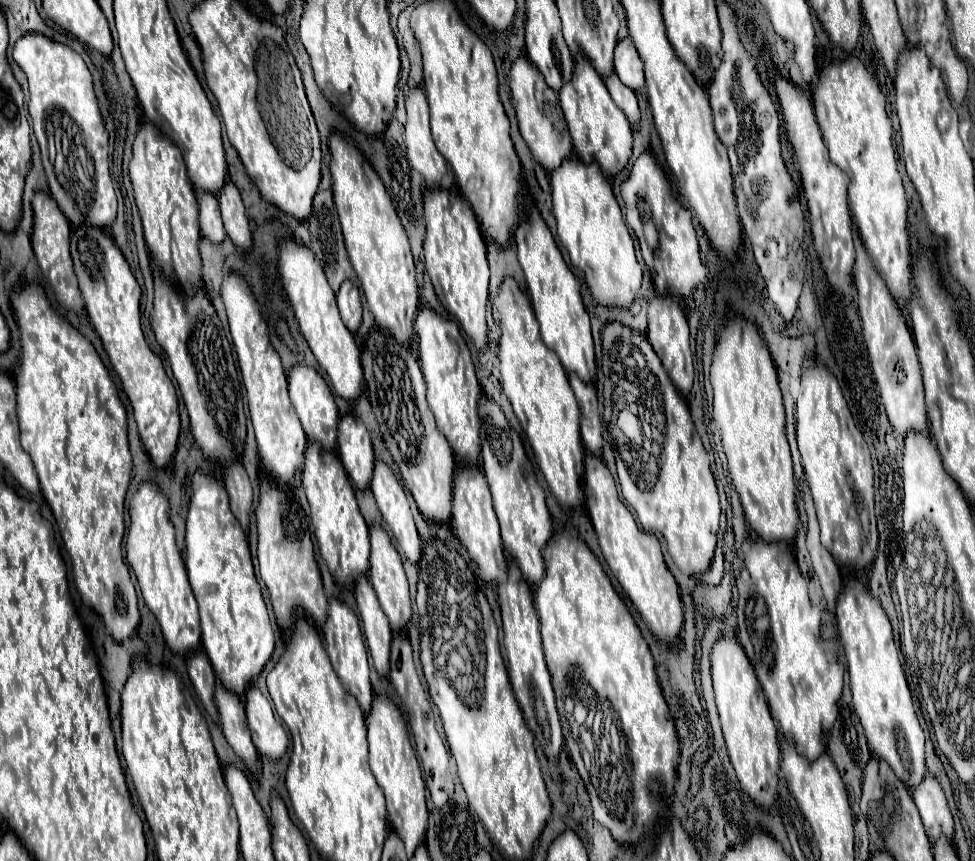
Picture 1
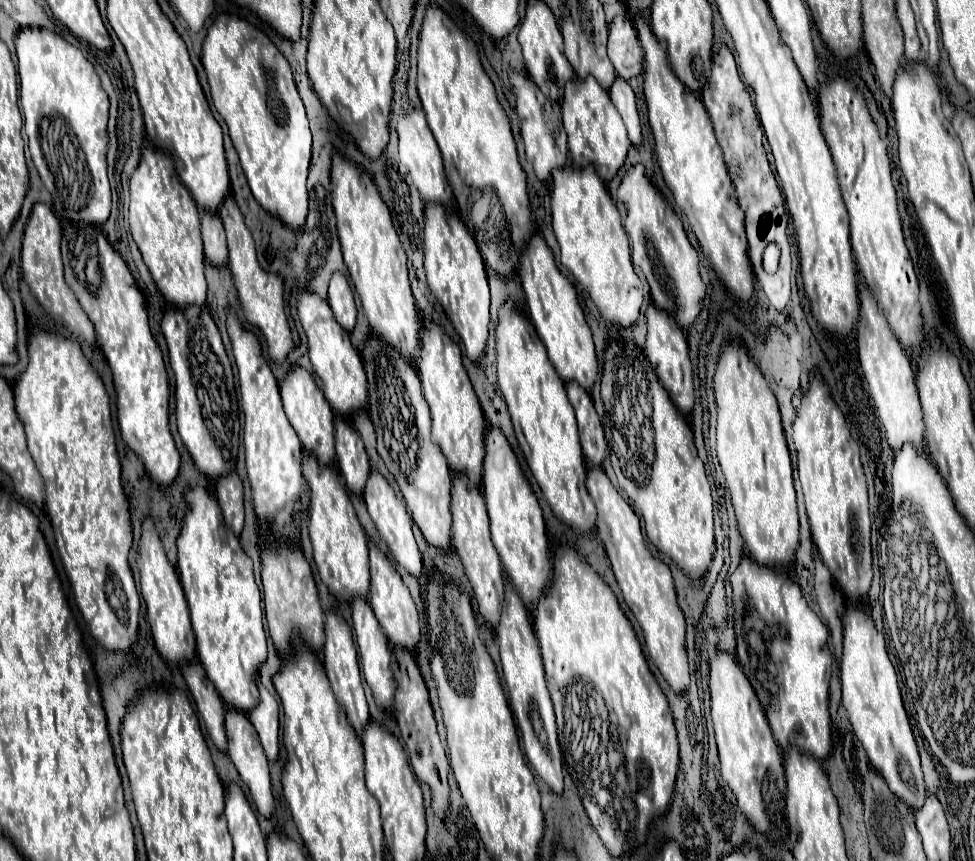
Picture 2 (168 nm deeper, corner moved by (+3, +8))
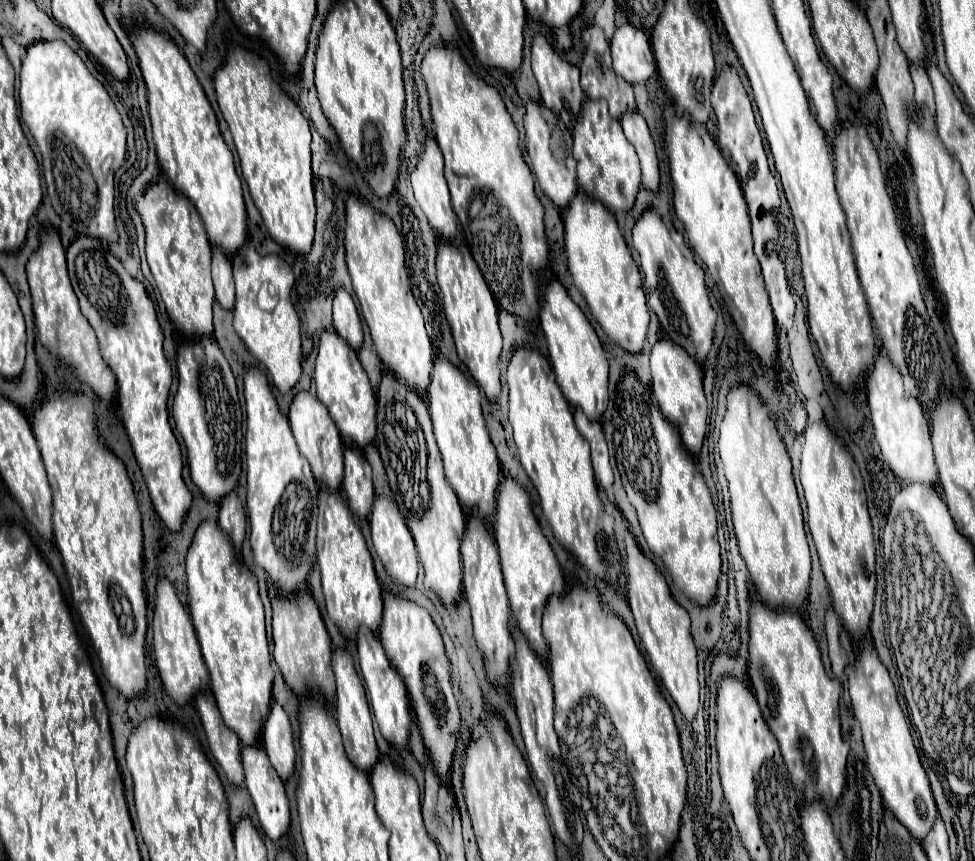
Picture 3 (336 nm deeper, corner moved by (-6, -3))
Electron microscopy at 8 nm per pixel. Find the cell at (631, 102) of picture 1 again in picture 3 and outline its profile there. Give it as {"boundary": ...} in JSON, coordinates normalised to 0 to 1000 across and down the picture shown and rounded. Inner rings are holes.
{"boundary":[[[641,130],[637,137],[639,151],[643,163],[651,170],[653,181],[657,186],[657,197],[659,197],[659,216],[664,221],[674,221],[676,218],[676,188],[672,179],[672,167],[666,156],[666,149],[655,130]]]}

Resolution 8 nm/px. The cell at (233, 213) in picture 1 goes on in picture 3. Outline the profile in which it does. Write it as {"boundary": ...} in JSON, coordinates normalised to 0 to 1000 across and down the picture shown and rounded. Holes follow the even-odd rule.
{"boundary":[[[251,283],[239,295],[239,316],[243,330],[241,348],[241,383],[249,393],[255,409],[274,425],[276,437],[286,455],[296,455],[309,437],[309,379],[298,353],[298,334],[303,322],[298,310],[283,296],[269,298],[259,283]],[[274,333],[277,343],[284,346],[284,358],[280,362],[270,360],[265,350],[265,339]]]}

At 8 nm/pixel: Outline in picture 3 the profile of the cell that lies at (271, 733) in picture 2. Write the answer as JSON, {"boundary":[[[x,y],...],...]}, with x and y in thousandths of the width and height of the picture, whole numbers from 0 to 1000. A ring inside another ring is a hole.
{"boundary":[[[284,815],[278,818],[278,827],[270,843],[270,866],[284,899],[294,906],[303,892],[303,869],[296,834]]]}

